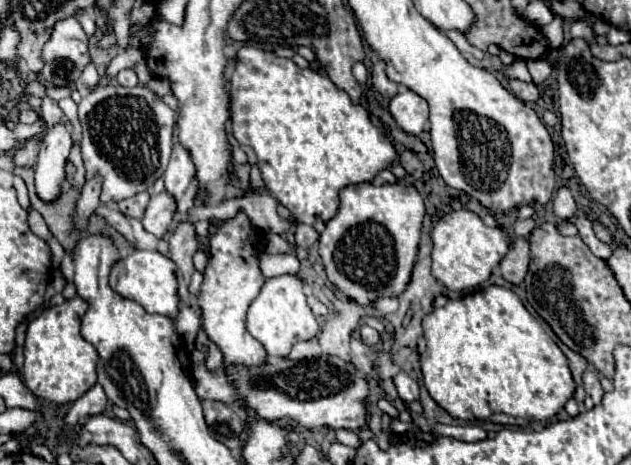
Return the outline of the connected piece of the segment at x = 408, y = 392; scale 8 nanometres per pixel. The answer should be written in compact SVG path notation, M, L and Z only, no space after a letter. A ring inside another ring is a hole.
M399 372L395 378L393 378L393 382L395 382L395 388L397 388L397 392L399 392L399 398L403 400L403 402L413 402L413 400L419 400L419 386L417 386L417 382L409 376L409 374L405 374L405 372Z

